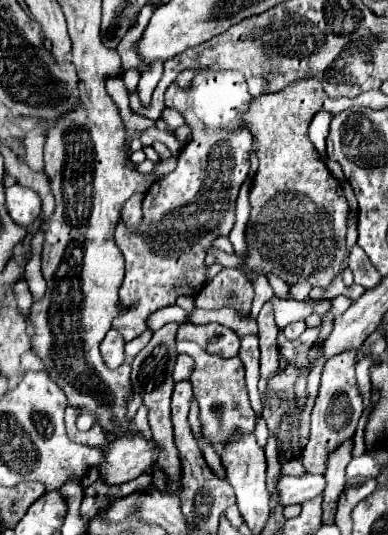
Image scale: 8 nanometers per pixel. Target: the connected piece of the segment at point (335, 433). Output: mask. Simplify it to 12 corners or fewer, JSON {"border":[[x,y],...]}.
{"border":[[355,354],[327,360],[303,452],[309,474],[353,438],[363,412]]}

